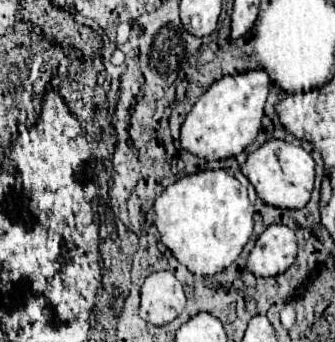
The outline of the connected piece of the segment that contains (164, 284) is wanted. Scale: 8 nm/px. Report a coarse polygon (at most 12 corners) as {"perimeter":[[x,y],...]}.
{"perimeter":[[153,272],[141,286],[141,318],[173,322],[185,308],[181,282]]}

